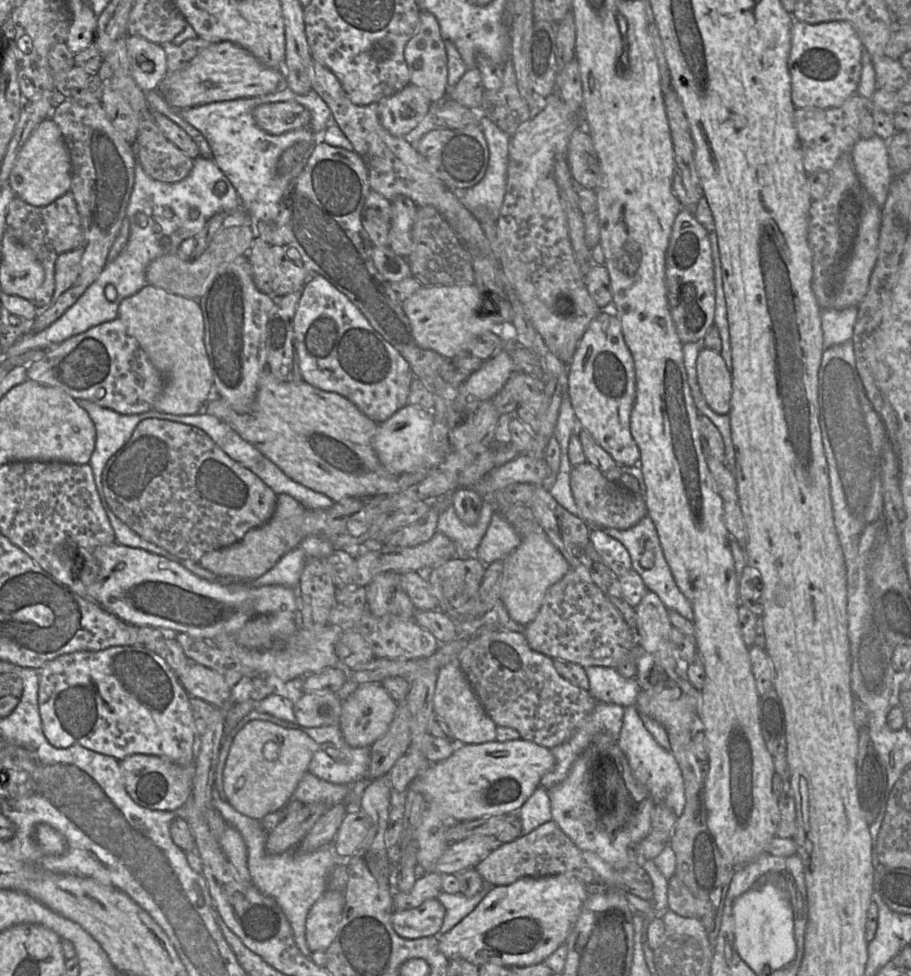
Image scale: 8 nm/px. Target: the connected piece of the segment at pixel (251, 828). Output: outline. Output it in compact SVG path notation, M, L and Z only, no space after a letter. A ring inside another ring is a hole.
M228 733L222 741L220 747L218 765L214 781L214 795L211 795L211 806L222 816L225 823L235 828L242 835L246 847L248 867L251 882L264 895L272 897L281 907L286 915L292 931L295 942L300 951L305 956L311 956L305 938L306 920L311 907L321 897L327 888L327 879L338 862L345 862L347 859L341 859L334 849L333 843L329 843L313 852L295 851L294 848L280 854L269 854L266 851L265 844L267 831L264 829L261 820L250 818L235 810L226 800L223 791L223 770L229 754L231 743L237 733Z

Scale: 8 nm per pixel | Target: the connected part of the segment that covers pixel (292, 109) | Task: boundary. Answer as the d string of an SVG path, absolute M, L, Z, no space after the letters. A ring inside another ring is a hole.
M273 102L253 110L256 124L265 132L279 135L301 127L309 127L310 112L297 102Z

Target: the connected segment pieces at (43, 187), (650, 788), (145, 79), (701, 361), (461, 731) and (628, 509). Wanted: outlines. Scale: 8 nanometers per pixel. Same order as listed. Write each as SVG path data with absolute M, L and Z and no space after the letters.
M51 119L43 120L21 148L7 184L16 197L33 206L47 206L70 191L71 161L58 125Z
M636 705L624 707L623 725L617 744L625 754L637 781L648 791L656 804L664 803L679 817L685 807L685 790L681 769L670 751L666 751L644 726Z
M127 36L131 74L144 92L157 91L167 75L166 55L161 45L138 36Z
M703 348L696 360L697 381L707 405L719 414L728 414L732 377L721 354Z
M458 662L438 671L433 705L434 712L445 720L458 743L481 744L496 740L497 725L486 713Z
M584 463L572 466L570 486L573 498L581 513L581 518L591 529L615 528L628 530L636 526L647 514L645 497L640 493L633 493L611 481L595 466Z

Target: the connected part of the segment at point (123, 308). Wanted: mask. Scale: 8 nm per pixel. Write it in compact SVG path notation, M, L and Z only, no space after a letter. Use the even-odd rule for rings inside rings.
M147 284L121 301L118 317L163 378L163 388L153 410L173 415L194 415L202 411L212 397L213 379L204 345L204 318L198 300Z

